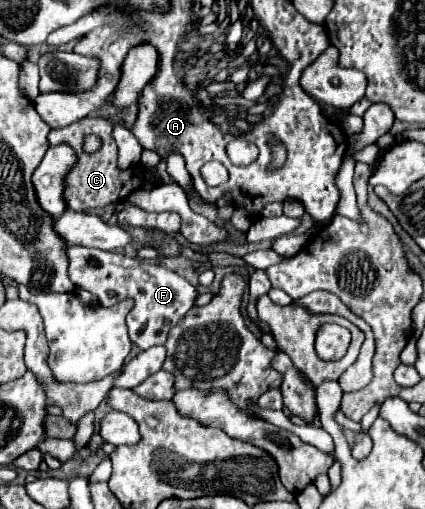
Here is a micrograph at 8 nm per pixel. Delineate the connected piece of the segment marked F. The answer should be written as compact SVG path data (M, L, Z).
M67 246L65 254L69 258L69 278L77 290L91 292L99 306L113 306L123 298L133 298L135 306L127 316L127 330L133 344L147 350L157 344L165 344L169 330L195 306L199 296L197 288L191 286L179 274L167 270L161 264L143 262L121 252L107 252L83 246Z

